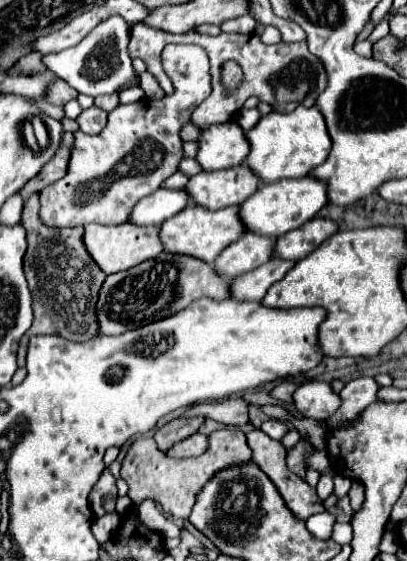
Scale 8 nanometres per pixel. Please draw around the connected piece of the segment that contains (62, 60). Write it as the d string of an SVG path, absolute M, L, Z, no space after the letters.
M113 17L109 21L103 21L97 25L79 45L63 49L59 53L47 55L45 65L53 73L57 73L63 81L67 81L73 89L77 89L83 95L113 95L119 93L121 87L129 81L137 79L137 73L133 69L127 43L129 43L129 25L121 17Z

